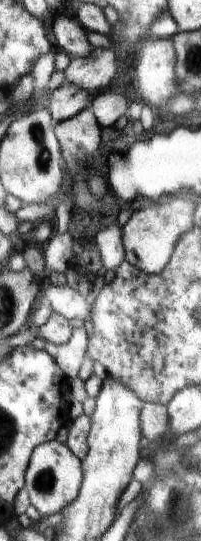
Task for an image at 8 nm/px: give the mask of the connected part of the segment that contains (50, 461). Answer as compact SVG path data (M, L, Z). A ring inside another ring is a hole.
M48 442L34 450L30 470L26 474L26 490L30 494L30 504L38 510L42 518L50 518L52 514L66 512L80 496L84 484L84 464L72 452L68 444L62 442Z

